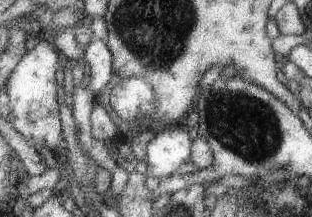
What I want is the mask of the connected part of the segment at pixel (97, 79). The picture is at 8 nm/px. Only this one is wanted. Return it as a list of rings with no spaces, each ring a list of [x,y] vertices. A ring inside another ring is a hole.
[[[91,42],[85,49],[85,59],[87,59],[91,77],[88,88],[97,95],[110,83],[113,73],[113,56],[107,47],[107,42]]]

